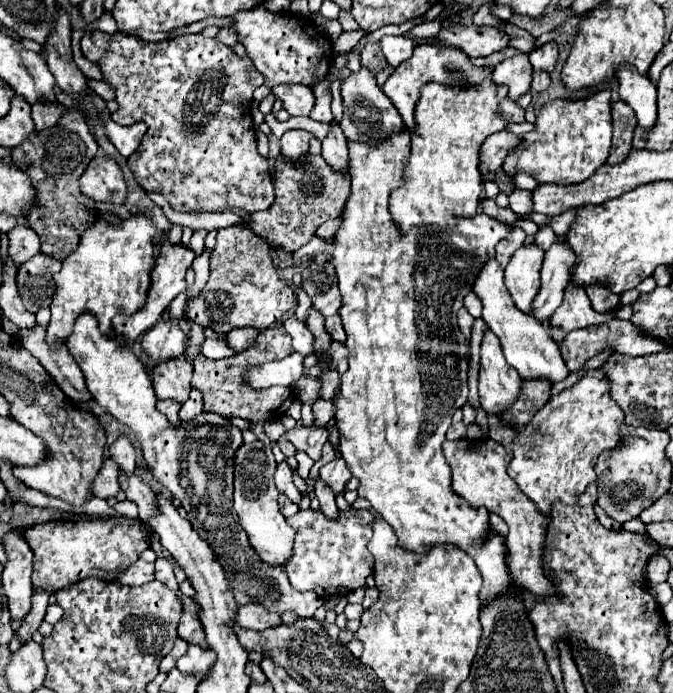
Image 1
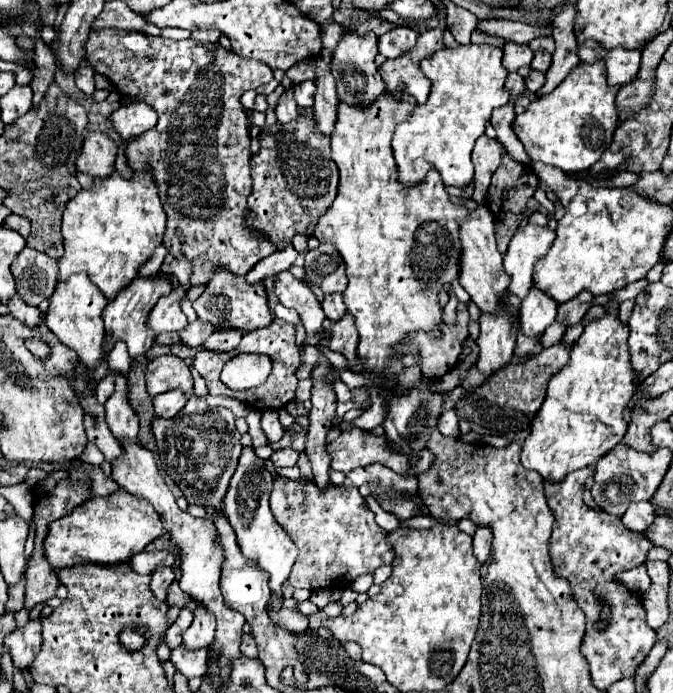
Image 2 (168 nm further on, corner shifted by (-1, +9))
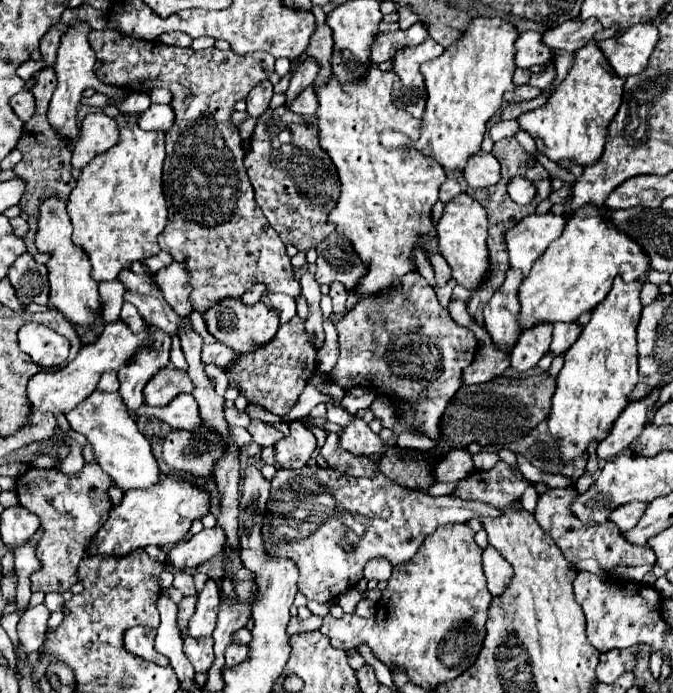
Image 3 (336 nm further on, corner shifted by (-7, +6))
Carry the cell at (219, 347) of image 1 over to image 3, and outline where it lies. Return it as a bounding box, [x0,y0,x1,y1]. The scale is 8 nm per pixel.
[117,271,189,335]

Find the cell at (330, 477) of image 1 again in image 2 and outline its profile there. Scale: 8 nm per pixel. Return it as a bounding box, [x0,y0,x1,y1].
[327,430,433,476]

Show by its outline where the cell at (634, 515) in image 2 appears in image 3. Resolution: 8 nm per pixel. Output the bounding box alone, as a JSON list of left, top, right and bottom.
[609,501,647,531]

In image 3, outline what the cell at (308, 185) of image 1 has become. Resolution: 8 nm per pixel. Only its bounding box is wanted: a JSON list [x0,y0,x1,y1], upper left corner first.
[245,105,341,251]

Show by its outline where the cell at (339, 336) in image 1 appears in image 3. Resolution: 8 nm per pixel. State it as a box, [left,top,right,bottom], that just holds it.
[329,283,347,313]

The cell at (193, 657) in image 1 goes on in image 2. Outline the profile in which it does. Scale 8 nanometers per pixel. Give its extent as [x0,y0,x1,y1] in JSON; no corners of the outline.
[183,606,215,650]

